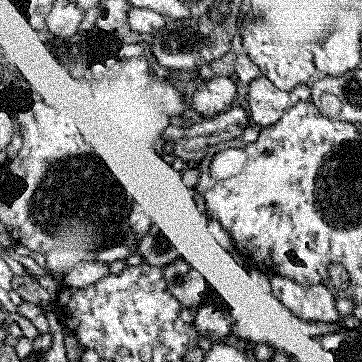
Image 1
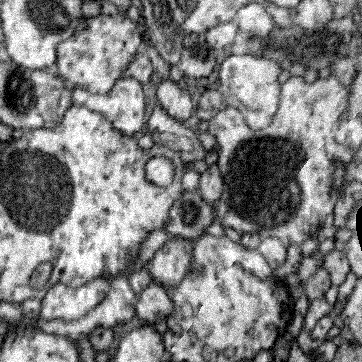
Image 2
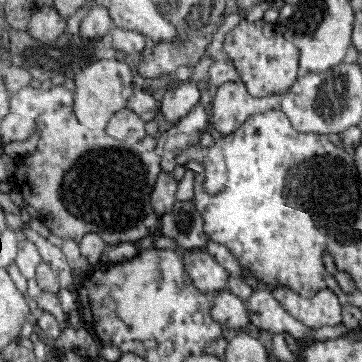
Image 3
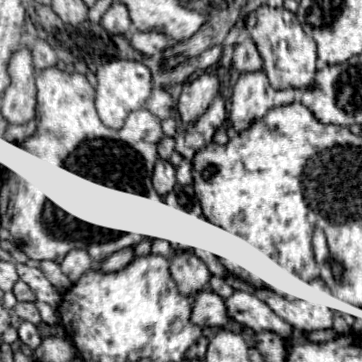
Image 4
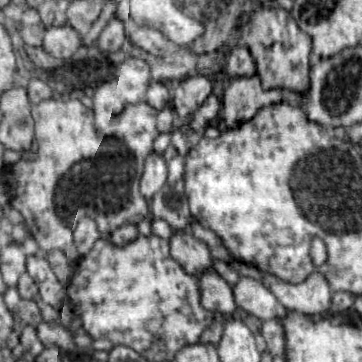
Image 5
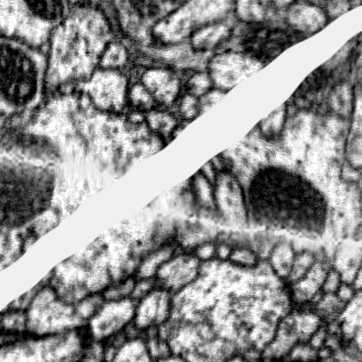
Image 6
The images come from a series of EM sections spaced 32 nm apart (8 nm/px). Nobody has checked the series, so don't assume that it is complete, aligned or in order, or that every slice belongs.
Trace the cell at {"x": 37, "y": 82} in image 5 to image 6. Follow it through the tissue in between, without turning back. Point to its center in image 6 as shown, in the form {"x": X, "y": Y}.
{"x": 341, "y": 100}

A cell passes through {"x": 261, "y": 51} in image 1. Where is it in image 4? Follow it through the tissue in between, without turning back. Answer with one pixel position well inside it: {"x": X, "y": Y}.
{"x": 288, "y": 54}

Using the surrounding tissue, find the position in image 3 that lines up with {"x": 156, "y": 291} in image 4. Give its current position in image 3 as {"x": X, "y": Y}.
{"x": 172, "y": 282}

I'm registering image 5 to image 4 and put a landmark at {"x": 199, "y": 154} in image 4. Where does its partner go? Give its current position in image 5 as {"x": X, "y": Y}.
{"x": 192, "y": 149}

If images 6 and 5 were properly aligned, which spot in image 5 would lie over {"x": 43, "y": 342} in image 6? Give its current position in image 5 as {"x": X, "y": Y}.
{"x": 314, "y": 320}

